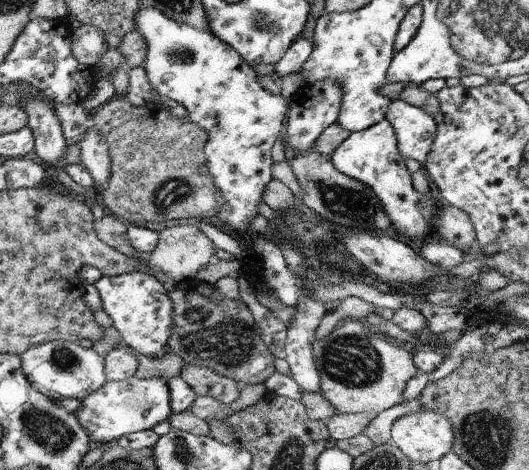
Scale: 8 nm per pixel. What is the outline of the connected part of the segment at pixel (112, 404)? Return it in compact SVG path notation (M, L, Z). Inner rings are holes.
M136 378L103 382L95 392L81 400L81 406L73 412L79 426L87 432L89 440L98 446L108 447L124 434L152 429L155 424L167 421L172 410L169 391L164 378Z

